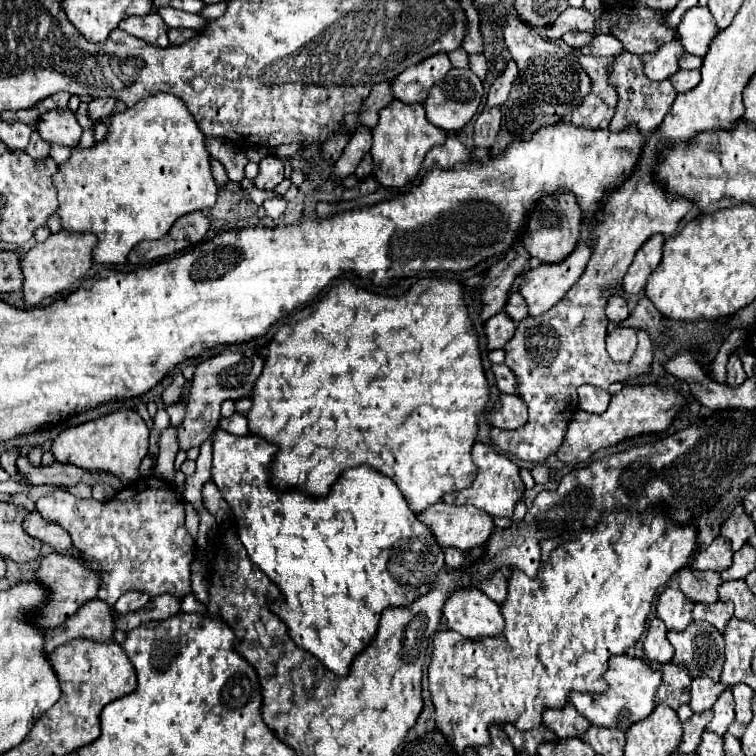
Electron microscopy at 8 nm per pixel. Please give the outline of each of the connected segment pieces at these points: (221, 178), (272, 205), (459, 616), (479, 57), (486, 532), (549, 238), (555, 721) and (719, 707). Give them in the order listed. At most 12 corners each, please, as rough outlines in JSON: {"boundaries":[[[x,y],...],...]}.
{"boundaries":[[[211,158],[212,175],[218,186],[228,181],[224,166]],[[283,198],[263,202],[267,216],[281,218],[287,202]],[[479,588],[445,602],[447,626],[461,636],[503,632],[499,604]],[[469,54],[469,68],[485,78],[485,56]],[[437,502],[417,520],[441,548],[469,552],[487,542],[493,518]],[[573,194],[543,196],[523,234],[543,264],[577,246],[583,212]],[[567,702],[549,708],[543,724],[557,738],[581,736],[591,722]],[[727,690],[713,704],[707,730],[723,736],[735,718],[733,694]]]}

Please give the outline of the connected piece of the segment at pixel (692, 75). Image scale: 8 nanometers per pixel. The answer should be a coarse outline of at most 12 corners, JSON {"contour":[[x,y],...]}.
{"contour":[[677,70],[669,80],[677,92],[701,82],[697,70]]}

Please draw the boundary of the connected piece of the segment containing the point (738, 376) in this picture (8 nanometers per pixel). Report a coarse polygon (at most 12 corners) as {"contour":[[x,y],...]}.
{"contour":[[731,354],[727,362],[727,386],[739,386],[747,380],[741,360]]}

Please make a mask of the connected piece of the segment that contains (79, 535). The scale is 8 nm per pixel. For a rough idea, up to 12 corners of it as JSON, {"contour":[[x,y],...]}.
{"contour":[[147,476],[107,502],[55,490],[97,598],[191,594],[185,504]]}

